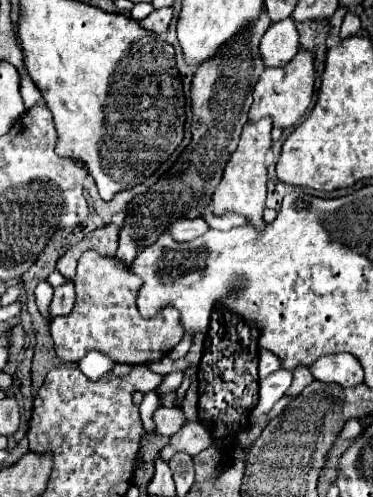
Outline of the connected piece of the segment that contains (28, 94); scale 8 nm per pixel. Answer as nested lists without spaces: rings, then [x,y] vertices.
[[[22,77],[20,91],[22,91],[22,99],[24,99],[24,103],[26,103],[26,107],[28,107],[28,109],[30,109],[30,107],[34,107],[36,103],[40,103],[40,99],[42,99],[40,91],[36,89],[36,85],[32,83],[32,79],[30,79],[30,77]]]

